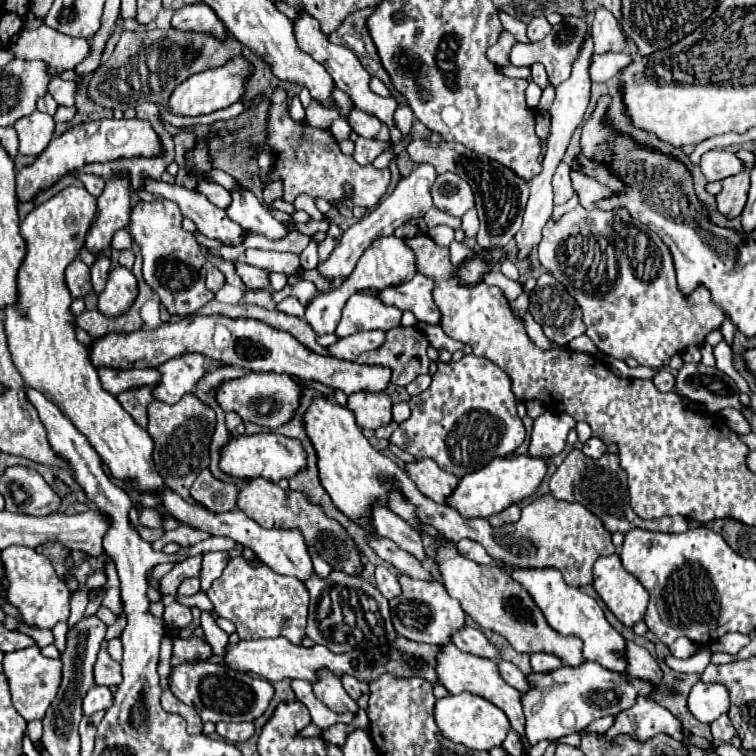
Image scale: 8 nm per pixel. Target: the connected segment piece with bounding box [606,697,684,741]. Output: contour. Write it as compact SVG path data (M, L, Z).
M640 697L632 709L618 713L618 719L606 731L606 737L612 739L618 733L630 733L640 741L646 741L658 733L666 733L678 741L684 741L684 735L680 733L680 721L670 711L644 697Z

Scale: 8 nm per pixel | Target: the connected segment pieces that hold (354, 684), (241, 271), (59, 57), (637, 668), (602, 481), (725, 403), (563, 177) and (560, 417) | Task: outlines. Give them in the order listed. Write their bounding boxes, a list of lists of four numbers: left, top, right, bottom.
[[342,675,370,701],[236,263,270,289],[10,25,90,71],[624,641,662,685],[550,449,688,533],[676,363,742,413],[552,163,574,205],[528,411,576,457]]

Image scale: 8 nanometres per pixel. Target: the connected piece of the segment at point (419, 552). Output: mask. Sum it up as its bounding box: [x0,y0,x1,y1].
[372,507,426,561]

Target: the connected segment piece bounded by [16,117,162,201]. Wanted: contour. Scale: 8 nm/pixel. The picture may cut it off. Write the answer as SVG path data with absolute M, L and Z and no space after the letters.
M98 119L70 127L36 157L32 165L18 169L16 173L16 197L18 201L32 201L38 193L50 189L66 173L82 169L86 163L104 163L120 157L152 157L160 155L160 141L148 121L140 119Z

